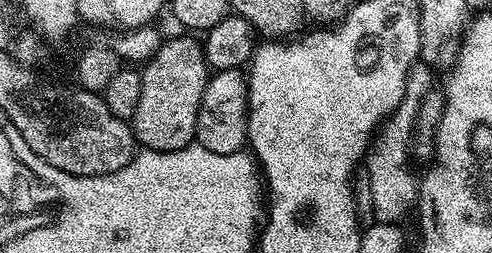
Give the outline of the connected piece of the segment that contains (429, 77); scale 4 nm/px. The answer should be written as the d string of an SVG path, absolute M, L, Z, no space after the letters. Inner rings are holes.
M419 58L410 68L409 74L403 86L402 96L399 98L399 106L377 127L376 133L371 139L371 144L364 157L364 168L368 176L368 192L374 206L373 219L377 223L395 223L399 221L418 198L418 184L416 178L410 174L405 166L406 146L412 134L412 124L415 125L419 117L419 108L422 99L435 87L434 72L427 61Z

